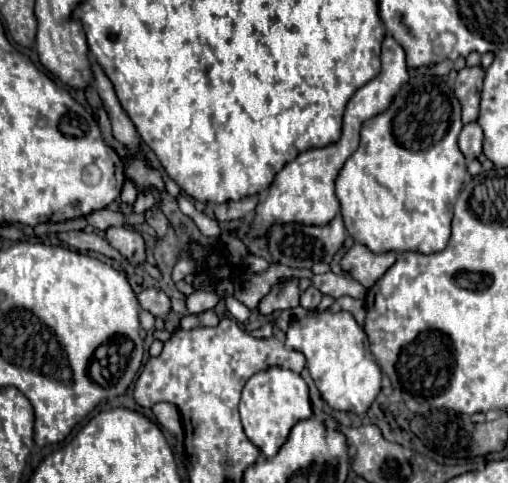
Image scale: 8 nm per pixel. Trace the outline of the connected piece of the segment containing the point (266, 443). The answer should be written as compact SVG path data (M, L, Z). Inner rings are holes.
M269 368L265 372L259 372L251 376L243 388L239 412L241 412L241 424L243 424L245 436L267 458L271 458L283 446L285 438L289 436L289 430L297 422L309 420L313 416L307 382L299 374L285 368Z

